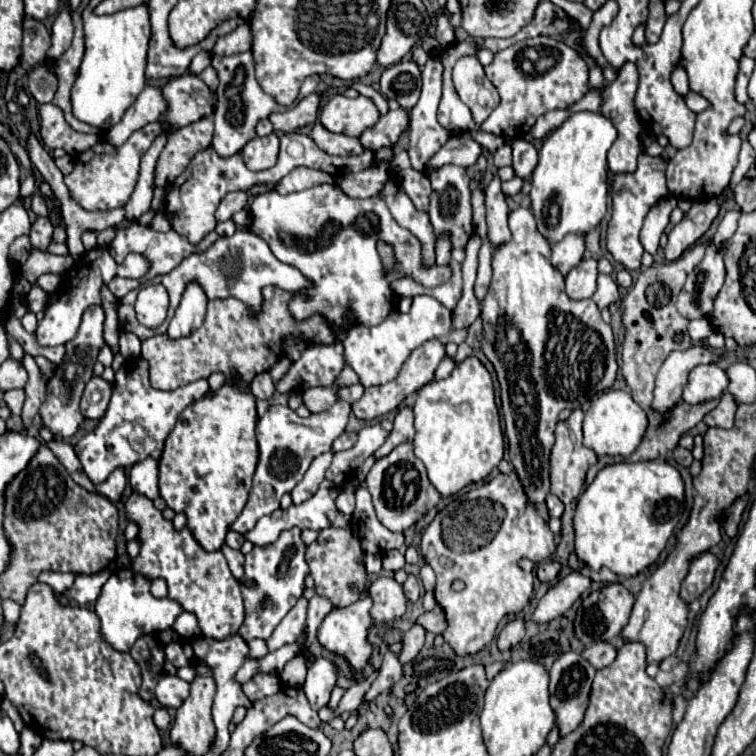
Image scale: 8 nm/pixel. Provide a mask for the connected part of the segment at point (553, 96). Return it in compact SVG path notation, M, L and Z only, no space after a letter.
M536 36L512 44L498 52L494 62L484 70L496 86L502 102L488 120L480 124L480 130L496 136L520 138L530 132L538 116L548 110L566 110L588 92L588 64L582 54L566 42L550 36Z

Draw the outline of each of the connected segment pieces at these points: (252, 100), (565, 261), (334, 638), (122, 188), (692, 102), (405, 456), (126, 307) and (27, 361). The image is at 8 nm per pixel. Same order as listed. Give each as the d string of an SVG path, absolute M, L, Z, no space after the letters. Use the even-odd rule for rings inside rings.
M240 52L234 56L214 56L212 66L218 72L220 84L218 84L218 112L214 116L214 140L212 148L220 158L230 158L256 136L256 124L260 118L268 118L272 112L282 112L284 106L280 106L270 94L266 94L260 84L254 78L254 60L250 52ZM238 100L242 104L242 114L238 114Z
M568 234L552 248L552 264L562 272L568 274L584 254L584 234Z
M369 594L366 598L360 598L358 602L334 608L320 624L318 640L328 650L342 654L360 674L364 664L370 660L372 646L366 642L366 634L372 626L370 608L373 602Z
M158 120L136 130L122 146L112 146L100 140L92 148L74 156L74 172L64 176L64 182L70 188L72 198L86 210L112 210L118 206L126 206L138 182L140 160L146 154L146 150L152 146L156 136L160 136L164 130L166 130L166 122Z
M688 92L686 96L684 96L684 100L686 100L686 106L692 110L692 112L702 112L704 108L708 108L708 100L704 100L700 94L696 94L696 92Z
M404 442L388 456L376 460L376 464L366 476L366 486L372 494L372 502L380 522L392 532L404 532L412 528L440 502L440 494L430 484L424 464L412 452L412 442Z
M130 290L124 298L120 298L120 306L118 306L118 320L120 320L120 330L124 332L134 332L140 340L146 340L154 334L162 334L166 332L166 328L146 328L138 322L136 312L134 312L134 302L136 302L136 294L138 290Z
M30 354L24 356L24 368L28 370L28 384L24 386L24 392L26 392L26 402L24 402L24 408L22 408L22 420L24 420L24 426L30 428L40 404L44 402L44 396L46 396L46 378L42 374L42 370L38 368L38 364L34 362L34 358Z

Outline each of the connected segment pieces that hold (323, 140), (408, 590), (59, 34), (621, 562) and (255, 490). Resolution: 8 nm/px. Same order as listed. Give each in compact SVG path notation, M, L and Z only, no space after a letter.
M320 122L314 124L310 136L312 136L312 140L316 140L316 144L324 152L328 152L332 156L356 156L356 154L362 154L366 150L360 144L358 138L350 138L350 136L344 136L344 134L328 132Z
M412 574L404 582L404 594L406 594L406 598L410 602L418 602L418 598L420 598L420 584L418 584L418 580Z
M64 8L52 26L52 46L48 50L48 58L62 56L68 50L68 44L72 42L72 34L74 34L74 26L70 20L70 12L68 8Z
M646 460L646 462L620 462L606 466L598 472L594 482L584 490L578 500L574 530L576 530L576 556L586 562L588 568L610 568L618 576L636 576L650 564L654 564L672 536L680 516L684 514L684 480L680 472L668 462Z
M338 400L332 408L320 414L310 414L308 418L300 418L288 406L270 406L256 426L260 458L258 458L250 498L246 502L246 508L238 516L238 520L232 524L232 530L246 534L256 526L256 522L262 516L272 514L276 508L280 508L280 498L296 486L296 482L310 468L312 460L322 452L330 452L332 442L346 430L348 416L350 416L350 404L344 400Z

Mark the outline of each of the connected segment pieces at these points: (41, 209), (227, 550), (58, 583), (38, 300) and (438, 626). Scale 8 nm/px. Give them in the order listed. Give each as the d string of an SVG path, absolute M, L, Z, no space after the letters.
M36 192L36 194L32 194L32 200L30 200L30 208L32 208L32 212L36 214L36 216L48 216L48 206L46 206L46 198L40 194L40 192Z
M224 546L222 554L226 556L234 578L242 578L242 574L244 574L244 554L240 550L232 550L230 546Z
M42 572L40 574L40 582L44 582L44 584L48 584L48 586L52 586L56 592L66 592L72 584L74 584L74 574L60 574L60 572Z
M32 286L32 290L28 292L28 296L26 296L26 302L28 302L28 310L30 312L42 312L42 310L46 310L48 308L48 300L50 298L50 292L46 292L44 288L40 288L40 286Z
M436 606L436 608L430 610L430 612L424 612L416 622L422 624L428 632L434 632L434 634L444 634L444 630L446 630L446 626L448 626L446 614L444 614L444 610L442 610L440 606Z

